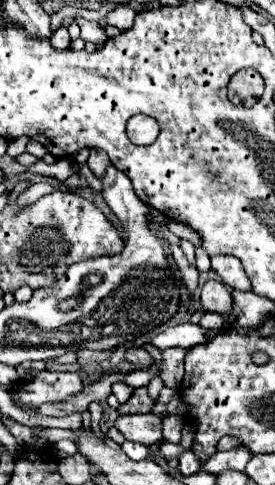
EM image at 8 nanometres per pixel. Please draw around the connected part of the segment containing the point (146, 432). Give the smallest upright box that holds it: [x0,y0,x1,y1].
[116,413,162,445]

